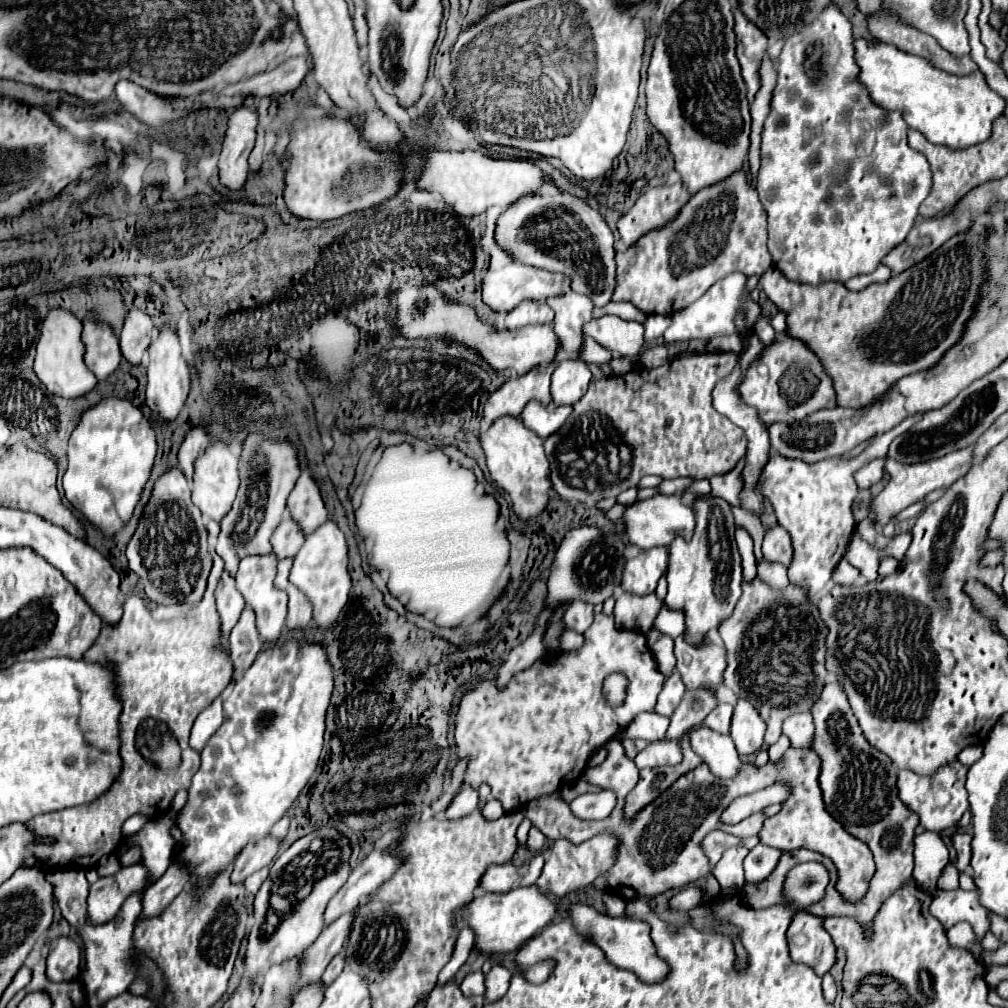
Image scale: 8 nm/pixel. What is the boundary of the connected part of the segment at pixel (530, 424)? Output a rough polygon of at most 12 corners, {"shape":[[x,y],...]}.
{"shape":[[530,403],[522,421],[540,439],[556,433],[572,405]]}

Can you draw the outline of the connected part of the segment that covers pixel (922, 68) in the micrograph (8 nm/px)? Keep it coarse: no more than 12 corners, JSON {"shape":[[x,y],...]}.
{"shape":[[856,39],[874,103],[950,149],[982,143],[1006,109],[980,71]]}

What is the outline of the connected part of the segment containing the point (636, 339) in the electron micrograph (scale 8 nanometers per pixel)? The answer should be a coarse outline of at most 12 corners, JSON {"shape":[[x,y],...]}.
{"shape":[[604,315],[586,323],[586,335],[635,365],[644,344],[640,323]]}

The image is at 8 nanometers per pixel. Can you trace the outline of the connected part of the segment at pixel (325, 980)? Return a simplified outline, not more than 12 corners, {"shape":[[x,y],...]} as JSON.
{"shape":[[340,953],[326,967],[320,983],[328,987],[344,969],[346,961]]}

